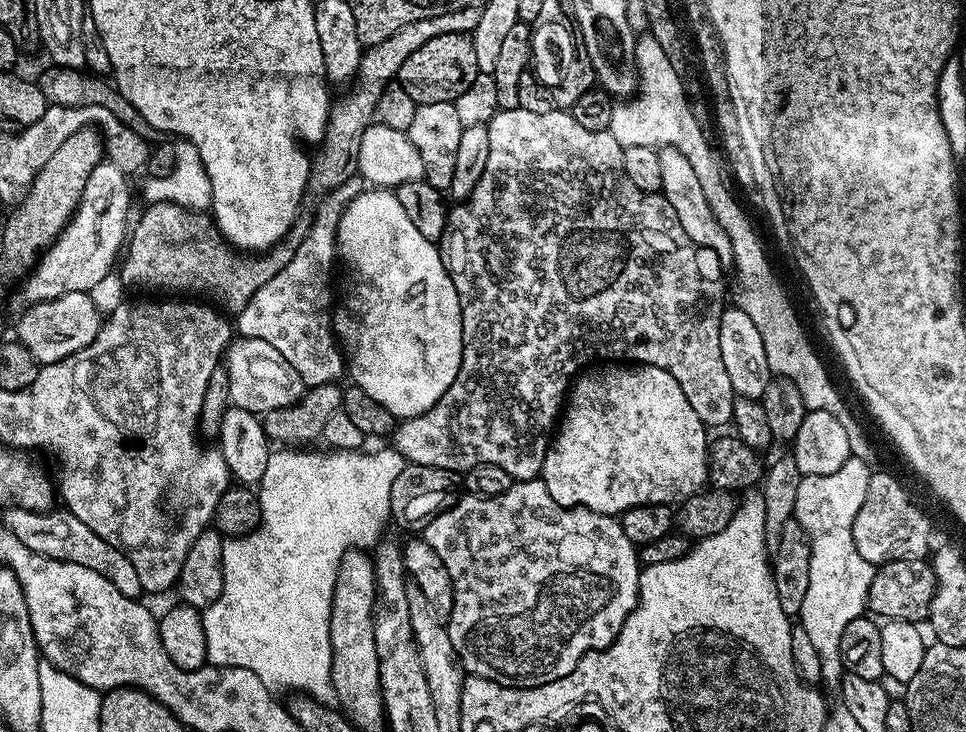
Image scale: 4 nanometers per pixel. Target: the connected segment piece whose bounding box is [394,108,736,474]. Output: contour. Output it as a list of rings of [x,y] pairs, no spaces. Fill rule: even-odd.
[[[505,108],[497,111],[493,118],[487,122],[490,136],[490,156],[486,161],[486,168],[474,190],[463,202],[457,203],[449,211],[448,225],[444,236],[438,241],[440,257],[446,266],[446,270],[458,270],[462,264],[468,264],[468,260],[480,260],[486,262],[498,262],[500,258],[508,258],[508,254],[518,254],[518,258],[530,256],[530,266],[534,266],[534,276],[472,276],[468,272],[468,284],[460,280],[460,284],[454,284],[454,290],[458,294],[460,313],[462,314],[462,366],[458,370],[458,378],[442,394],[442,398],[426,414],[418,414],[414,418],[403,421],[395,429],[394,446],[402,453],[405,461],[410,464],[421,464],[422,466],[438,466],[442,470],[450,470],[457,474],[463,474],[468,469],[479,464],[490,466],[501,466],[508,464],[520,464],[524,472],[528,472],[528,464],[544,464],[536,460],[536,452],[528,452],[528,448],[549,448],[550,444],[460,444],[460,420],[492,420],[492,428],[544,428],[544,436],[553,439],[554,429],[558,424],[558,417],[566,404],[566,393],[573,383],[574,377],[585,366],[593,362],[608,362],[613,356],[616,362],[635,362],[637,365],[658,366],[670,374],[682,386],[682,394],[694,406],[694,414],[709,429],[715,430],[725,424],[731,425],[732,407],[736,396],[730,386],[730,378],[726,374],[726,366],[722,362],[722,346],[720,345],[720,319],[726,307],[724,301],[724,272],[725,265],[721,264],[718,254],[714,250],[706,250],[694,242],[690,242],[686,230],[678,222],[678,218],[671,208],[670,202],[666,202],[663,194],[655,192],[643,192],[630,178],[626,176],[623,169],[624,147],[614,140],[609,131],[586,130],[581,123],[576,122],[568,110],[553,110],[546,114],[530,114],[530,110],[521,108]],[[496,320],[508,322],[508,340],[512,342],[496,342]]]

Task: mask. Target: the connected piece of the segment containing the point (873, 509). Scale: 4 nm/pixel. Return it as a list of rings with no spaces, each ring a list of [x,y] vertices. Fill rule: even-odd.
[[[873,471],[870,486],[866,486],[866,502],[854,520],[854,544],[858,546],[858,554],[866,558],[873,566],[888,564],[891,560],[910,560],[924,558],[929,555],[928,543],[932,540],[932,524],[924,517],[924,512],[908,497],[908,492],[888,472]]]

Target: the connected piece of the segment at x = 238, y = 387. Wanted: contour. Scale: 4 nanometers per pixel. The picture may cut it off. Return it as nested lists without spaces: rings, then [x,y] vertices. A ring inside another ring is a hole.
[[[245,336],[233,339],[222,357],[222,366],[229,376],[231,403],[237,408],[245,408],[257,414],[275,408],[291,408],[306,391],[302,378],[286,362],[286,358],[282,358],[274,346],[258,338]]]

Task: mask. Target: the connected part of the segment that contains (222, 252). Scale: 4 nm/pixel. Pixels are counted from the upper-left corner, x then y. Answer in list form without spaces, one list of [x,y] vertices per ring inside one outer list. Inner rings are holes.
[[[149,203],[147,207],[148,209],[146,209],[137,220],[135,217],[134,223],[130,228],[130,235],[126,240],[126,247],[122,252],[122,259],[118,264],[118,275],[125,289],[132,290],[132,288],[145,288],[148,292],[189,292],[192,298],[199,298],[201,301],[215,306],[219,311],[225,314],[238,314],[246,306],[246,302],[250,302],[250,298],[252,298],[262,286],[266,286],[266,282],[270,282],[270,278],[274,278],[274,274],[286,270],[286,266],[290,266],[290,258],[294,258],[293,248],[280,248],[276,244],[272,248],[259,254],[241,254],[239,251],[233,250],[228,241],[221,236],[220,231],[216,229],[211,215],[202,212],[189,212],[180,208],[177,204]]]

